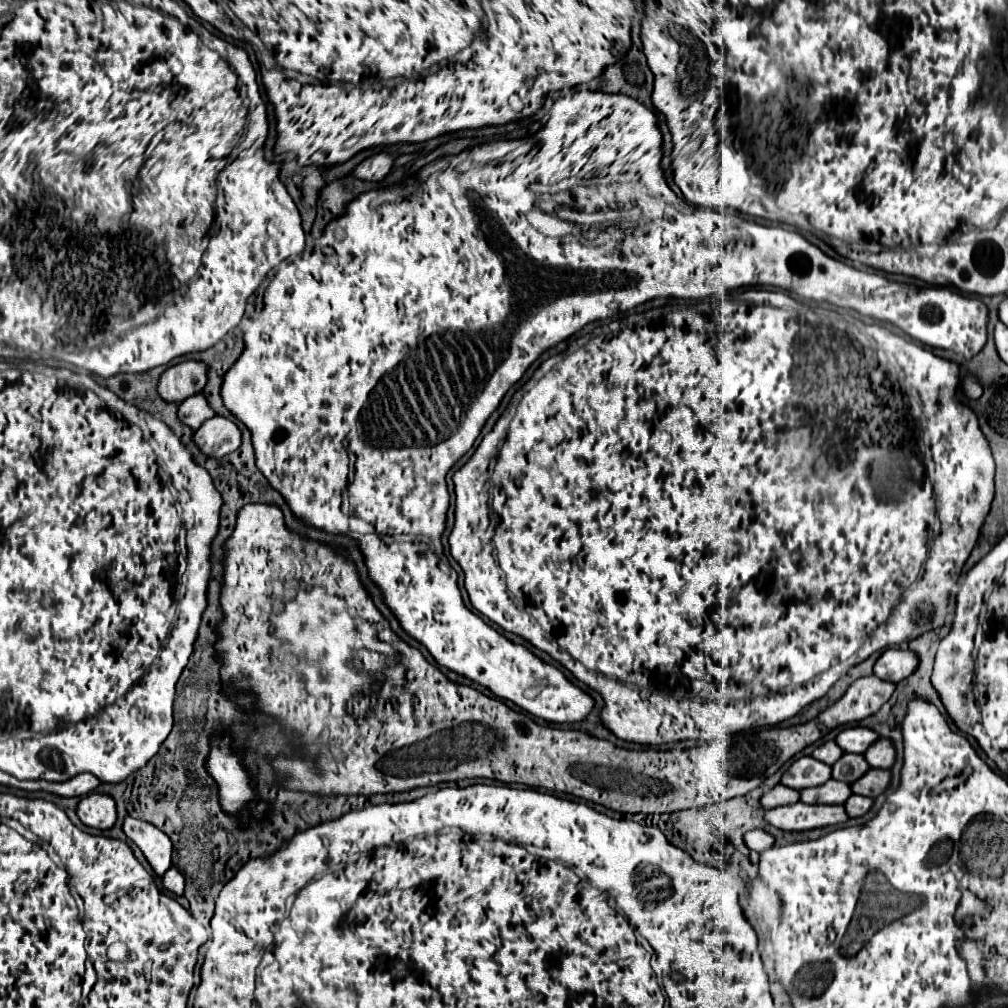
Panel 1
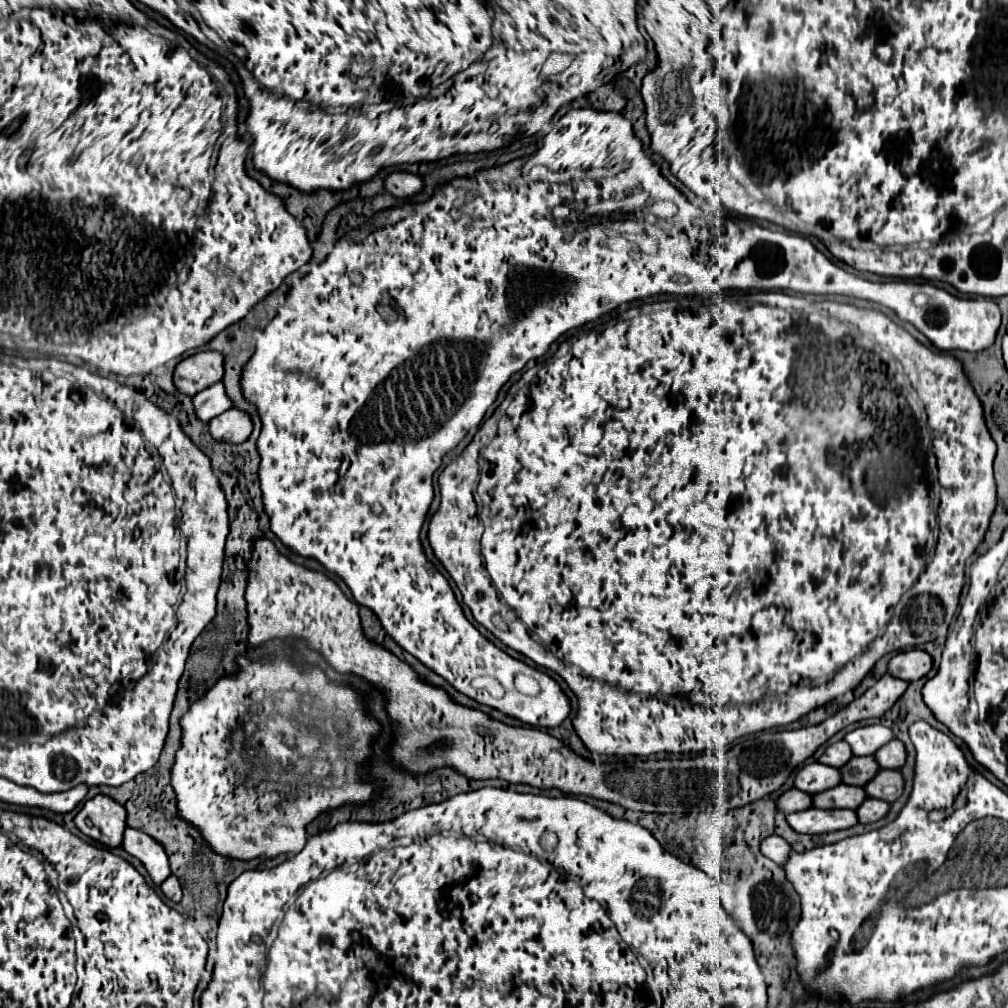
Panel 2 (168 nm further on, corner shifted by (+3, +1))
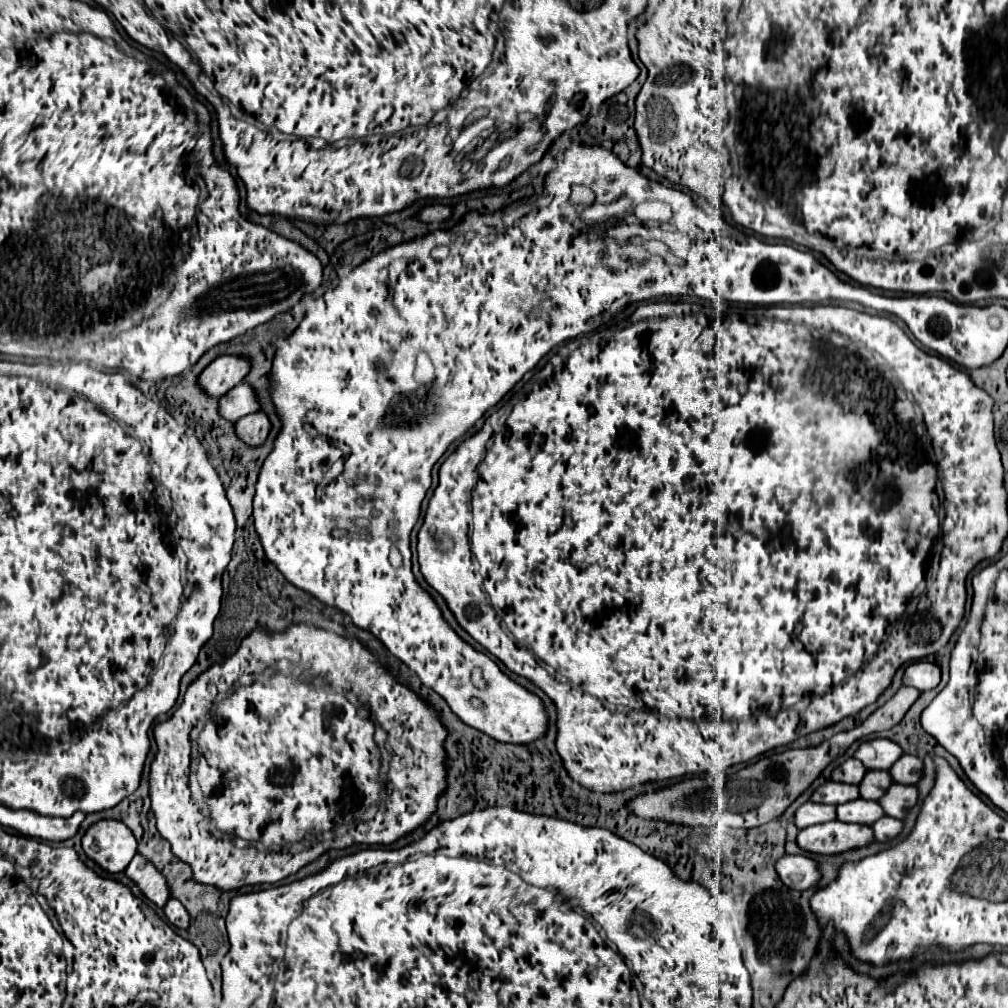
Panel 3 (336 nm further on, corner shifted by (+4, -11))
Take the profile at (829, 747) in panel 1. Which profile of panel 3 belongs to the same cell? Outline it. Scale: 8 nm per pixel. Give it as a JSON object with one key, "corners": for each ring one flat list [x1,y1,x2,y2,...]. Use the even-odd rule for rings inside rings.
{"corners":[[847,759,841,767,837,767,831,775,833,781,839,781,839,783,851,783,851,785,859,785,863,781,867,773,867,767,857,761,857,759]]}

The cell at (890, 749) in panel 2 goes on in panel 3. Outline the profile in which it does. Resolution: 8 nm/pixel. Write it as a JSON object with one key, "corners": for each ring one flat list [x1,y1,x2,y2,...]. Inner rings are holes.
{"corners":[[903,755,895,767,889,769,891,777,895,783,901,785,917,785,919,779,923,777,923,759,913,757,913,755]]}

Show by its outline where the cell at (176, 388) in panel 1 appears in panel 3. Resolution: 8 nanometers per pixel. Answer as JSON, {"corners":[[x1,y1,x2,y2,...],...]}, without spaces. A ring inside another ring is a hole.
{"corners":[[221,355,201,373,199,383,209,395,221,397,229,389,239,385,247,377,249,371,251,371,249,357]]}

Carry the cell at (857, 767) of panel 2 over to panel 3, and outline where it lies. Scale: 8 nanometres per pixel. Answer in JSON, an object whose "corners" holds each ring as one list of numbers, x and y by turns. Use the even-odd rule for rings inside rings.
{"corners":[[867,771,865,781,861,781,859,785,861,797,879,801,885,795,885,791,891,787,891,783,893,783,893,777,889,771]]}

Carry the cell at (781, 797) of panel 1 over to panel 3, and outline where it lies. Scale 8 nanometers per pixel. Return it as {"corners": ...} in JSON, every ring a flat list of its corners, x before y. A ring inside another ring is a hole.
{"corners":[[805,803,795,813,795,825,799,829,811,827,811,825,819,825,819,823,827,823,827,821,835,821,835,819,837,819,837,811,835,811,833,805]]}

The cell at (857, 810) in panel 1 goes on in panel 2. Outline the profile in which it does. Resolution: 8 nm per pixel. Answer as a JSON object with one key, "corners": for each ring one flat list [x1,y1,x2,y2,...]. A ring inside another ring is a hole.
{"corners":[[866,797,866,801,862,801,862,805,856,809,856,815,860,823,874,823,882,819,888,813,888,809,890,809,890,803]]}

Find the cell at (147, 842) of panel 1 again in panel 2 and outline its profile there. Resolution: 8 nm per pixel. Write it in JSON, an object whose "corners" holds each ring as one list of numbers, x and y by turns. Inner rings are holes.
{"corners":[[126,827,122,847,130,855,134,855,142,861,142,865,146,867,146,871,150,873,150,877,156,885,160,885,170,875,170,863,168,863,168,855,166,855,164,847,154,837,146,835,144,831]]}

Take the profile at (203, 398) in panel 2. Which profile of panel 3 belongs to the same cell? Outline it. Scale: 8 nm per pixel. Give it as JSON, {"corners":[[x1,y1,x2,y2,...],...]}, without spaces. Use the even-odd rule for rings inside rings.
{"corners":[[247,381,239,383,229,393,225,393,219,399,219,403,221,403,221,415,229,421,237,421,237,419,261,409,259,397,257,397,253,385]]}

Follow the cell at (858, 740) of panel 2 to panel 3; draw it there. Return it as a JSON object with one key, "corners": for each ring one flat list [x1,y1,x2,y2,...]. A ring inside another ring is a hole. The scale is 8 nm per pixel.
{"corners":[[871,739,859,745,855,759,865,763,867,769,891,769,893,763,903,755,901,747,889,739]]}

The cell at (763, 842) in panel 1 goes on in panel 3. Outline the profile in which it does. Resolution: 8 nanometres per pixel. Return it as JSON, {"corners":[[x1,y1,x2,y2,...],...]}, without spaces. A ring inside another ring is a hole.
{"corners":[[785,855,777,861,777,873,781,881,797,891,807,891,819,879,819,863,805,855]]}

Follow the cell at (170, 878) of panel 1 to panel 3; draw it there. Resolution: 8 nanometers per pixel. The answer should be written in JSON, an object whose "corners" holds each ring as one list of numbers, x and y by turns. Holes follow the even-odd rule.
{"corners":[[169,899,169,903,165,905,165,915,169,919,169,923,173,923,179,929,187,929,189,927,189,913,187,909,181,905,181,901,177,899]]}

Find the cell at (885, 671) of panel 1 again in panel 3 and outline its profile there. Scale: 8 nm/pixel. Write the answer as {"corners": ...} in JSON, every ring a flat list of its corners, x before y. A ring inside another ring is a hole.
{"corners":[[929,661,911,663,903,675,903,685,917,687,919,691,935,689,939,681,941,681,941,669,937,663,929,663]]}

